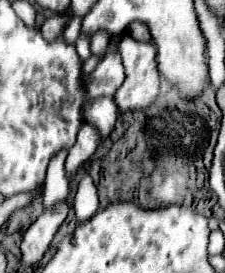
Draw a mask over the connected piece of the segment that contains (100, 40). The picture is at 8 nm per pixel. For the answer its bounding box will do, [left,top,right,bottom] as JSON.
[91,31,109,57]

